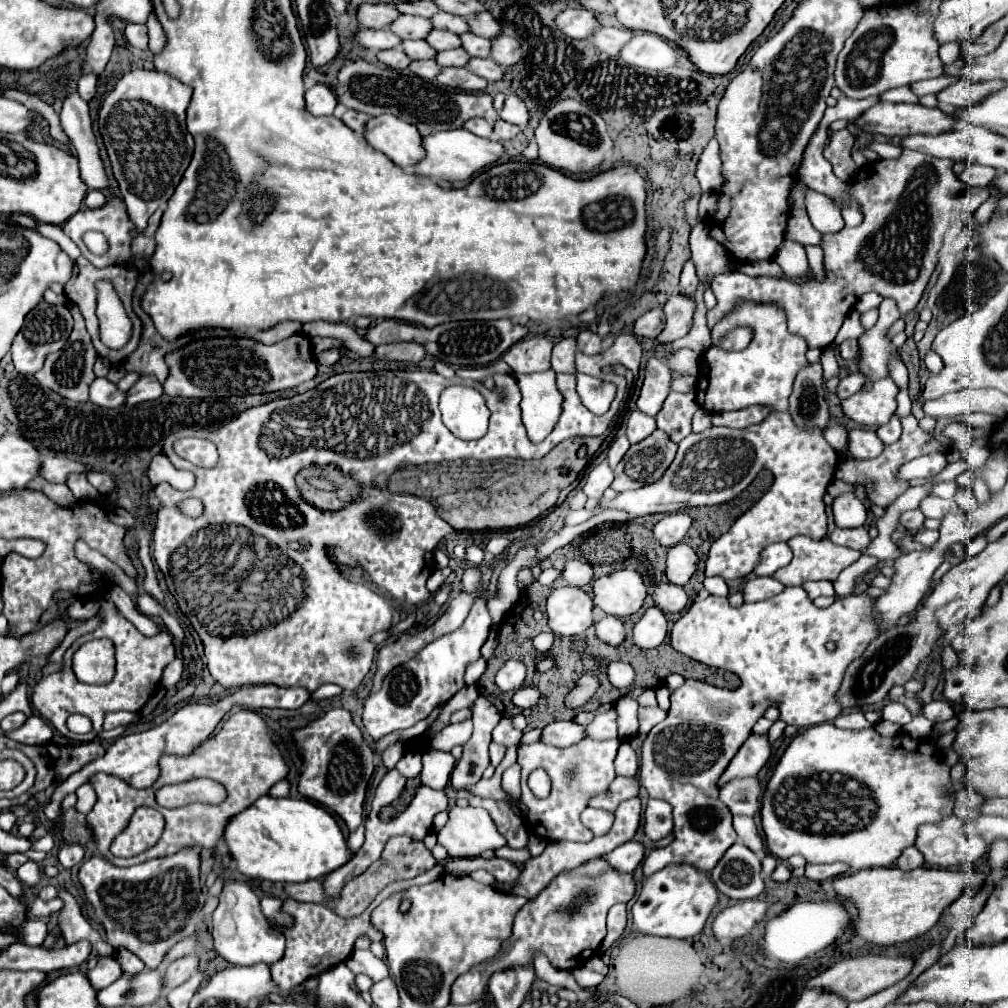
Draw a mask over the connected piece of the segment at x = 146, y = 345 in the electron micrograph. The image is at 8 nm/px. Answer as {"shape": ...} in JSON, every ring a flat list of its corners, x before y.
{"shape":[[134,291,134,297,132,297,136,303,134,303,134,311,136,315,140,317,142,321,142,337,140,337,140,343,136,347,136,351,132,351,128,355,128,359,124,359,124,367,126,371,140,371,142,375,154,375,160,383,166,381,168,377,168,365,166,365,166,355,184,347,186,341,180,339,180,341,174,341,174,343,168,343,162,339,162,335,156,331,152,319,148,315,144,315,138,307,138,299,136,299,136,291]]}

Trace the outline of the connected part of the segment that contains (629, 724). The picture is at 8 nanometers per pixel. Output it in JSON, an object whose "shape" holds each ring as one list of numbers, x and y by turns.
{"shape":[[624,695,620,701,616,701,618,711,618,733,620,739,630,739,638,733,638,703,630,695]]}

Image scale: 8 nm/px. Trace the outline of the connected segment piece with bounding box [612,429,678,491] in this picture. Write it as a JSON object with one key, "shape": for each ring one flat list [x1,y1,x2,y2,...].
{"shape":[[656,429,644,441,628,449,626,457,614,469,612,489,614,491,640,489,660,479,668,465,672,463,676,449,678,445,672,443,664,431]]}

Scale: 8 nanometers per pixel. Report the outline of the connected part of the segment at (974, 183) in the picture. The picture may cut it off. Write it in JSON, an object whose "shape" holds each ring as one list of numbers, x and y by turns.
{"shape":[[968,165,966,171,960,175,960,181,968,187,988,187,992,177,996,177,996,169,986,165]]}

